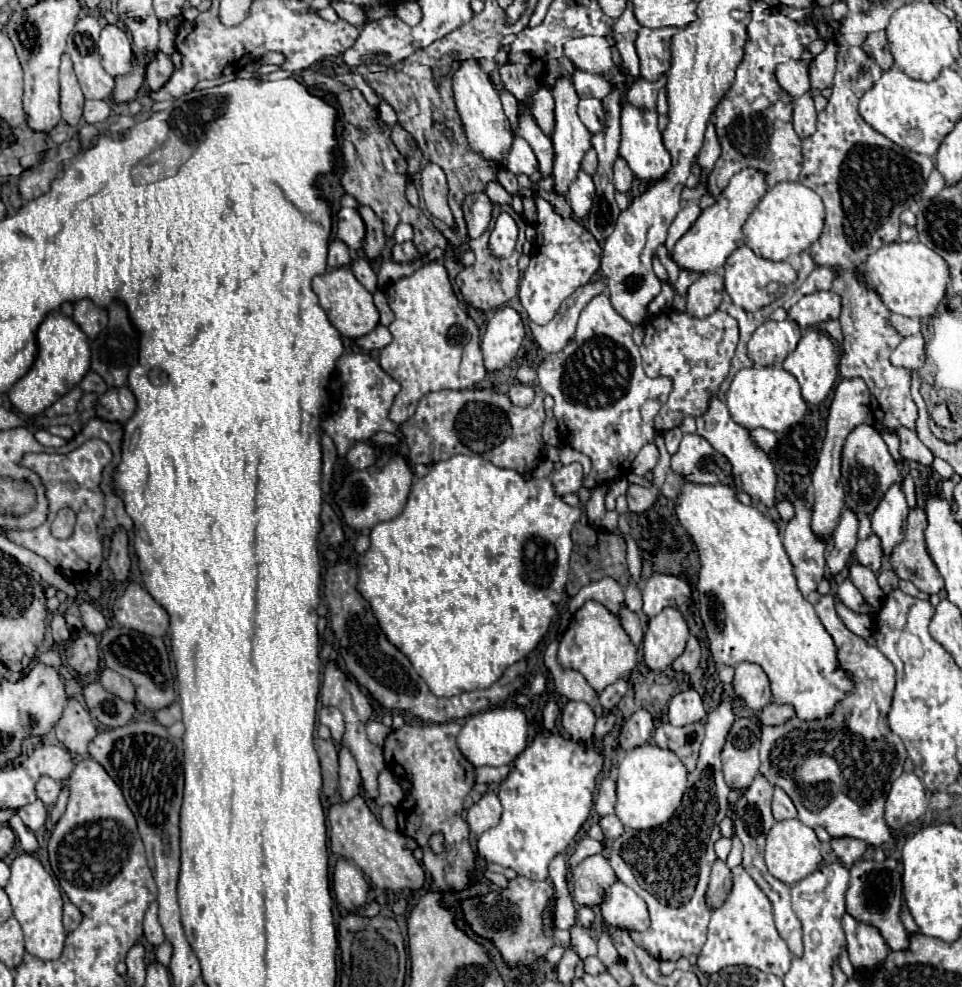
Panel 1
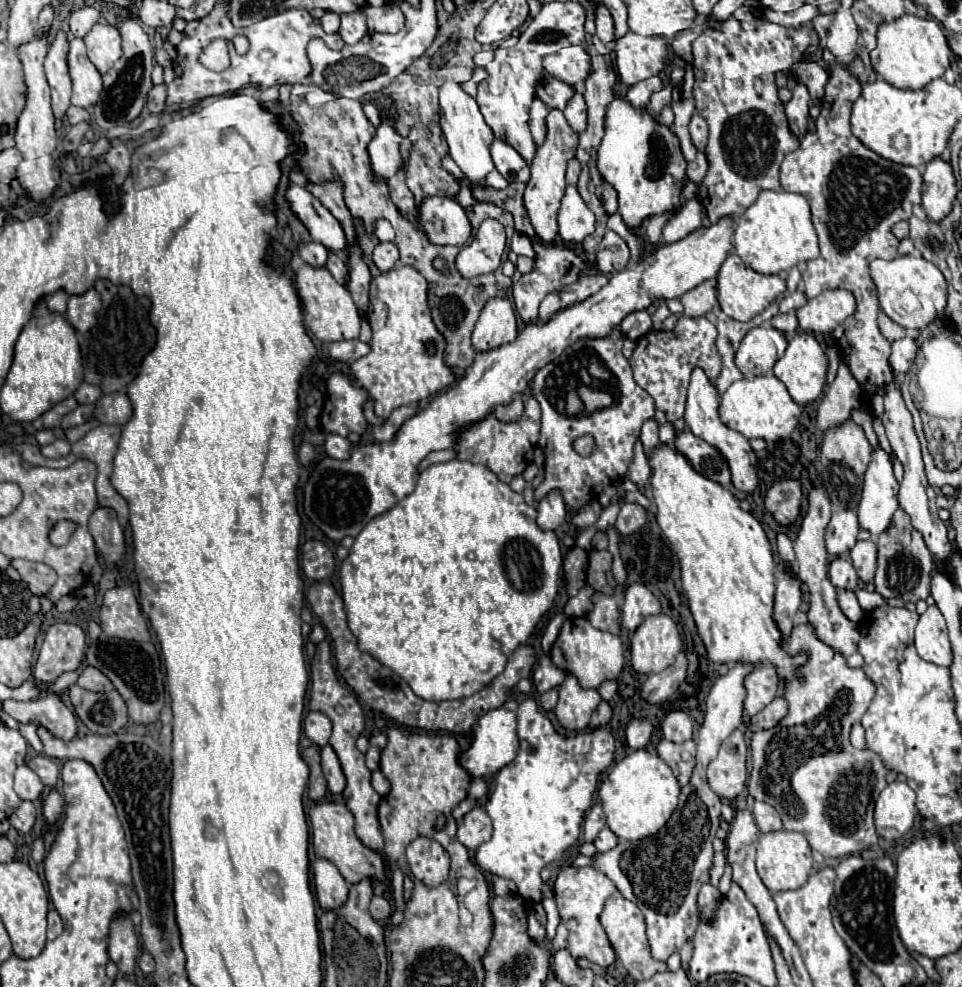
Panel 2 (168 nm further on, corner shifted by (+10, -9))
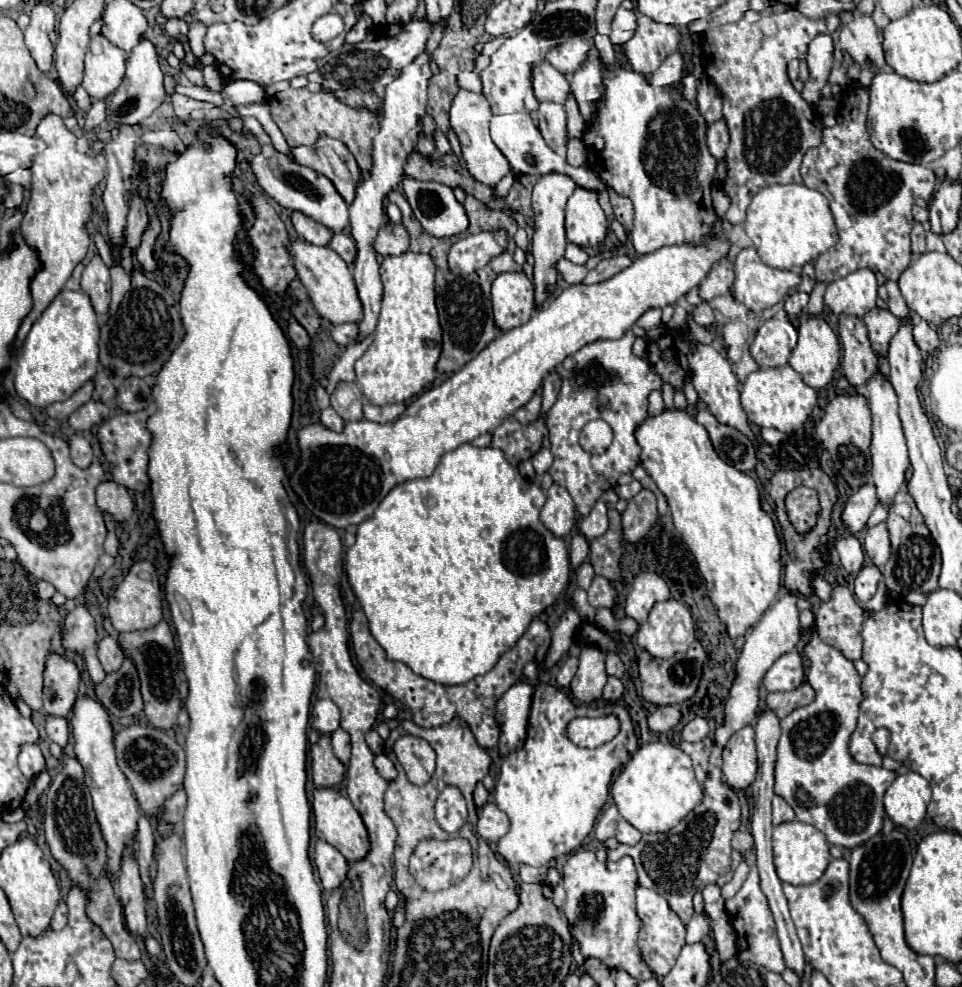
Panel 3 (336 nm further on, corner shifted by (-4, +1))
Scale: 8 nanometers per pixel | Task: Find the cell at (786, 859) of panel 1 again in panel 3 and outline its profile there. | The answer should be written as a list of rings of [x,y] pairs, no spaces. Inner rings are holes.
[[[800,821],[776,825],[774,835],[772,835],[772,847],[774,847],[774,865],[776,865],[778,877],[792,885],[814,883],[816,879],[822,877],[822,873],[830,861],[828,841],[826,841],[824,833],[818,831],[814,825],[800,823]]]

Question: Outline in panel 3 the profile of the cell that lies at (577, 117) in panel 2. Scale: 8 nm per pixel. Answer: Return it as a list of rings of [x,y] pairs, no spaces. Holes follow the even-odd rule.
[[[596,49],[588,53],[586,63],[574,73],[572,81],[572,95],[576,101],[596,101],[602,95],[602,65],[598,61]]]

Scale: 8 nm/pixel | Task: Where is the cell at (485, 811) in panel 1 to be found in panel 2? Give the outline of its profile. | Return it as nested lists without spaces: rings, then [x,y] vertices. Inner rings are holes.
[[[482,807],[472,809],[464,815],[462,825],[458,827],[458,841],[470,851],[476,851],[482,843],[492,837],[492,821]]]

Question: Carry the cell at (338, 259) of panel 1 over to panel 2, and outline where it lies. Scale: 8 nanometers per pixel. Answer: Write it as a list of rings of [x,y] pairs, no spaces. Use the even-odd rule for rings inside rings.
[[[314,241],[310,243],[300,243],[298,245],[298,253],[300,257],[312,265],[312,267],[324,267],[326,265],[326,257],[328,257],[328,249],[324,245],[318,245]]]

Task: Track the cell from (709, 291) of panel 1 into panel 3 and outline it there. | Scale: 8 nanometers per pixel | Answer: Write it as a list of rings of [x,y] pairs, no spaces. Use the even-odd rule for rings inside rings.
[[[722,261],[718,263],[708,277],[700,283],[698,293],[704,301],[712,301],[718,295],[728,295],[734,283],[734,271],[732,271],[732,263],[730,261]]]

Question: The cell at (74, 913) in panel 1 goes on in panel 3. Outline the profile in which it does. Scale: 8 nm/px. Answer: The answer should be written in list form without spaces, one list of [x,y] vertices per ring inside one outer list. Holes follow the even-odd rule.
[[[60,901],[58,907],[56,907],[56,913],[54,913],[54,917],[52,917],[50,927],[52,927],[54,931],[60,931],[60,929],[66,927],[66,923],[68,923],[68,907],[66,907],[64,901]]]

